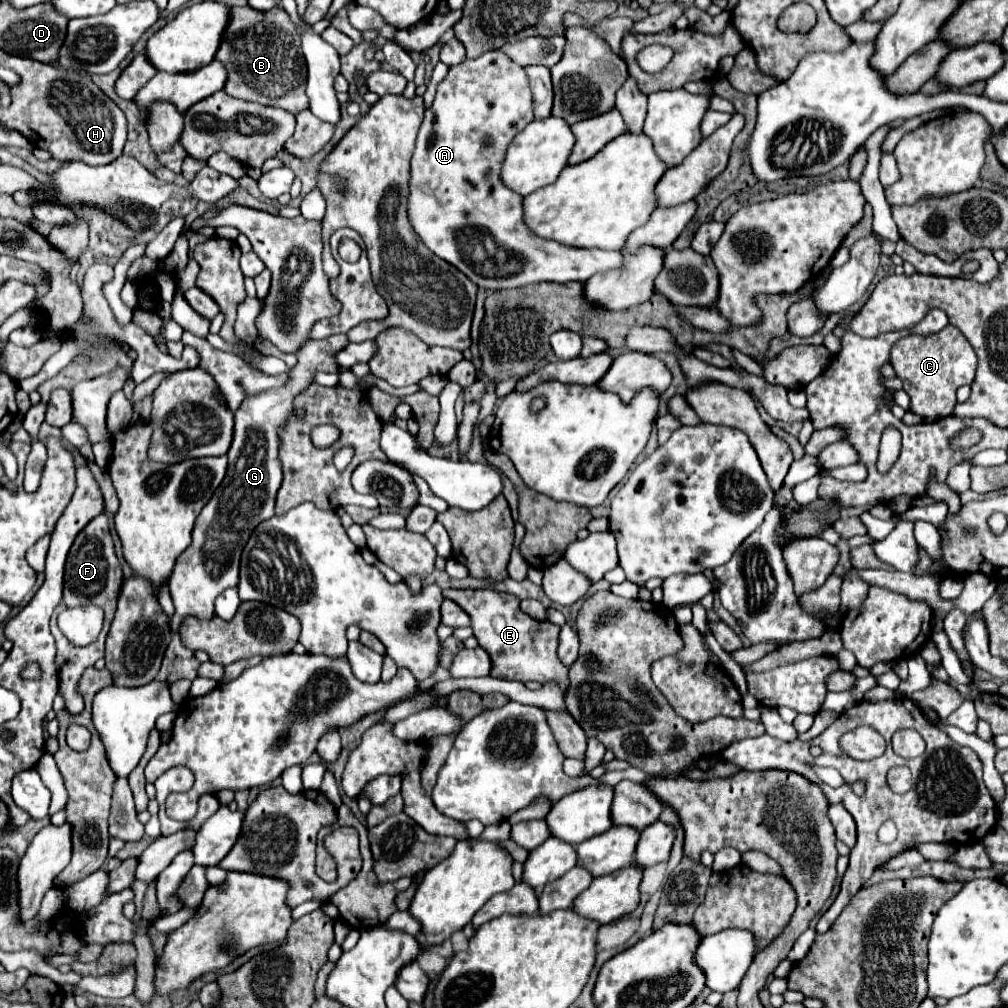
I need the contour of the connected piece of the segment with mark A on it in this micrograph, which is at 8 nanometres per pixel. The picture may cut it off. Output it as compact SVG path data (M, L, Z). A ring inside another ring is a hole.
M500 49L496 51L488 51L476 59L466 59L464 63L456 65L456 67L450 67L446 79L438 85L438 91L436 91L436 99L432 103L432 107L428 107L424 111L424 121L422 121L422 127L418 131L418 139L416 139L416 151L412 155L412 181L410 181L410 197L408 197L408 215L410 215L410 221L412 221L412 227L416 229L416 233L420 235L420 239L428 245L428 249L432 249L434 255L438 255L440 259L452 263L454 267L458 267L470 281L474 281L478 287L484 287L484 289L490 289L490 291L498 291L498 289L514 289L514 287L520 287L520 285L530 285L530 283L538 283L538 281L558 281L558 283L566 283L566 281L586 281L588 277L592 277L594 273L606 273L606 271L612 271L612 269L620 269L624 265L624 257L620 251L604 251L604 249L568 249L564 245L556 245L556 243L550 243L550 241L536 241L536 237L532 237L532 233L528 233L528 229L524 229L524 221L522 221L522 197L512 193L506 185L500 185L500 165L504 161L504 149L508 147L508 143L512 141L512 137L516 133L520 133L528 123L532 121L532 93L530 93L530 87L528 87L528 77L524 73L524 67L516 65L514 61L510 61ZM486 235L492 235L492 239L496 241L496 245L500 245L500 249L504 249L506 253L512 253L512 257L518 257L518 261L522 263L522 269L518 273L514 273L512 277L492 277L492 275L486 275L482 267L476 267L476 263L480 261L480 265L484 265L486 257L484 259L478 259L478 245L484 245L484 237Z

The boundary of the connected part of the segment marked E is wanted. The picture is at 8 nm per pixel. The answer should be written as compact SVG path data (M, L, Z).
M446 589L442 591L446 599L458 603L472 619L472 629L478 645L488 651L492 659L490 677L510 679L510 681L554 681L562 693L568 691L568 669L560 665L558 643L560 627L550 621L536 621L520 609L520 599L510 593L500 593L494 589Z

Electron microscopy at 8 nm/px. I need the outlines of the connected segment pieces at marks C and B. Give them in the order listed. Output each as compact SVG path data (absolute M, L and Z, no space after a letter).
M946 325L940 333L920 337L908 335L902 337L890 353L890 363L896 369L896 375L904 383L904 391L910 395L912 409L920 417L940 419L952 415L956 407L956 389L960 385L968 385L974 381L974 373L978 367L978 357L968 343L968 339L954 327Z
M248 5L232 7L230 23L222 35L216 59L222 61L228 71L224 85L228 95L260 105L280 107L294 115L308 109L308 97L304 97L306 65L300 35L282 7L274 7L264 13L250 9Z

